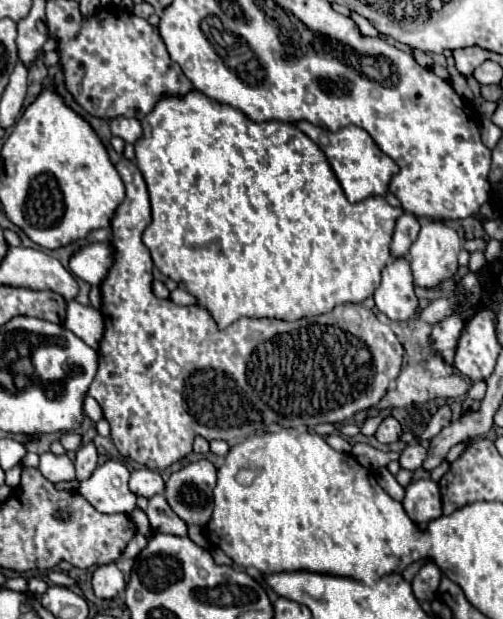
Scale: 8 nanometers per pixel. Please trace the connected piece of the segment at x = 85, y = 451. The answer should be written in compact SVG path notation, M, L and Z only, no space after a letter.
M93 442L83 444L77 450L77 458L75 458L75 470L77 470L77 480L85 480L91 476L91 472L97 466L97 448Z

